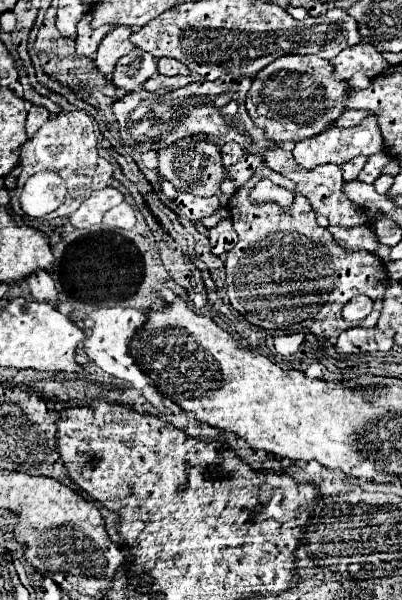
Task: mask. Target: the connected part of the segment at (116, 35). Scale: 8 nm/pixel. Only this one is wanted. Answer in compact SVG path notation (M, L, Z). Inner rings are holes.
M116 26L110 34L104 36L94 58L94 64L102 74L112 74L118 58L122 58L134 48L134 44L128 40L130 34L132 30L128 26Z

